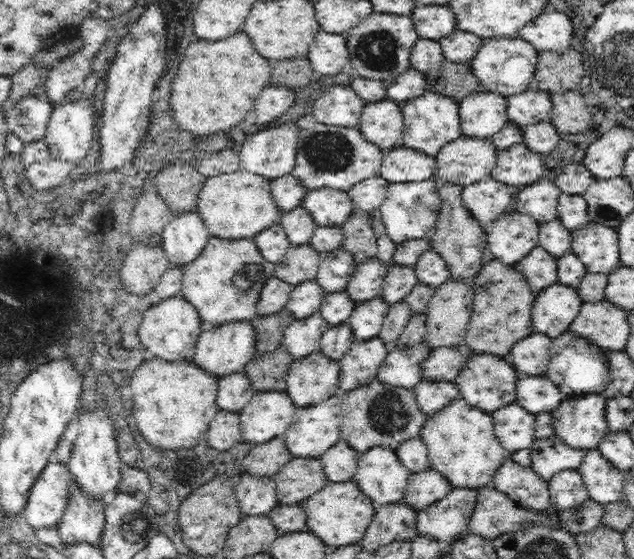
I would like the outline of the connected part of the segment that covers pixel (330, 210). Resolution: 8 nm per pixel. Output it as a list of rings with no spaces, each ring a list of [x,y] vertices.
[[[327,187],[308,191],[301,207],[313,217],[315,226],[321,228],[342,226],[357,211],[348,191]]]

